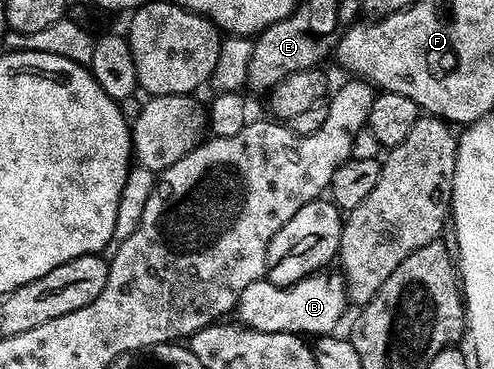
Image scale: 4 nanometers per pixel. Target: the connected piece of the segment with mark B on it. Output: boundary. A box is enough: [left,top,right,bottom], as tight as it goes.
[235,270,345,338]

